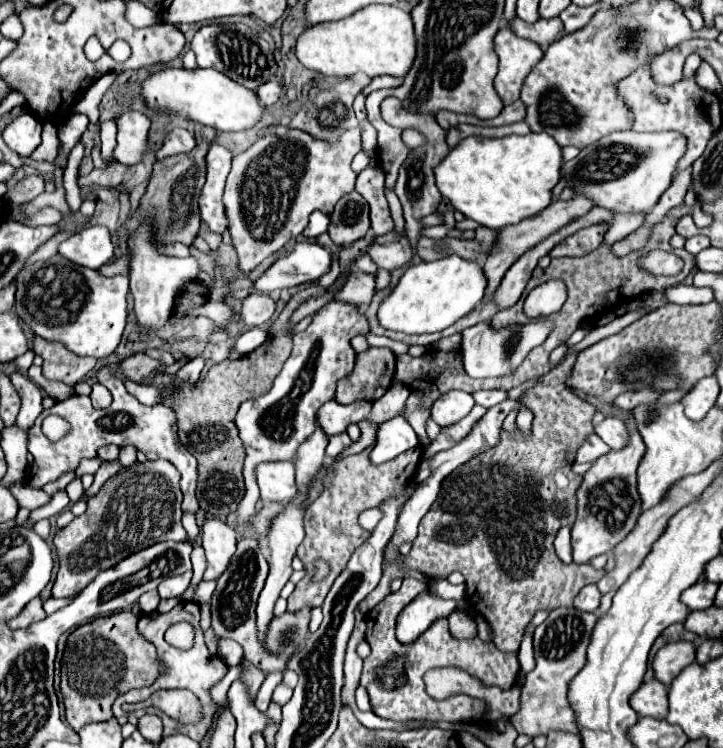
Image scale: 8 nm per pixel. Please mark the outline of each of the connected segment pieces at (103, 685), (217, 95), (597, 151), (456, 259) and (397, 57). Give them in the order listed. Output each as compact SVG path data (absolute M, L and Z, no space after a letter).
M123 610L95 618L71 632L61 662L61 694L65 718L75 732L91 722L109 720L111 706L119 694L131 688L151 686L161 676L163 664L157 658L157 650L137 632L137 620L131 610Z
M165 68L155 72L143 82L143 98L153 110L163 110L169 114L179 114L183 118L195 120L199 124L211 126L219 132L241 132L253 128L263 116L263 106L255 90L249 90L215 68L209 70L185 70L185 68Z
M613 132L591 146L583 148L577 158L563 164L563 178L567 178L569 184L575 186L577 194L593 196L593 202L597 206L605 206L609 210L621 212L651 212L651 208L657 204L659 196L671 186L677 162L683 158L687 150L687 140L679 132Z
M457 254L445 256L437 262L421 262L409 266L401 276L393 292L383 300L379 308L379 322L383 328L405 332L405 334L427 334L441 332L467 316L485 294L487 278L481 262L465 260Z
M373 4L349 18L323 22L307 28L297 40L297 58L309 70L325 76L353 76L365 72L369 78L399 76L405 78L417 56L417 40L411 14L399 6Z

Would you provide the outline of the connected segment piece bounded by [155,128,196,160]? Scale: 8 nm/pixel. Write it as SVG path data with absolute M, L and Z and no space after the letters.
M177 128L177 130L167 134L167 138L163 140L163 146L155 152L155 156L157 156L157 160L163 160L167 156L173 156L181 152L190 152L195 145L196 141L191 132Z

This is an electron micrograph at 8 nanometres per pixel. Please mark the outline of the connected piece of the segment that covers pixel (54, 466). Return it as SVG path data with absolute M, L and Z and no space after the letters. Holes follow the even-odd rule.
M109 366L101 368L97 378L113 394L113 404L109 408L95 410L91 400L86 399L86 396L73 394L66 400L55 402L49 410L43 410L43 414L37 418L37 424L29 430L27 448L35 458L35 466L33 466L33 474L29 476L27 484L33 486L33 488L43 488L47 482L53 482L63 472L75 470L83 458L95 458L97 450L101 446L107 446L107 444L117 444L117 446L133 444L147 456L147 460L169 460L181 472L181 492L183 492L181 510L183 510L183 514L185 512L197 514L197 510L199 510L199 504L197 504L197 498L195 498L197 460L179 442L175 412L169 406L145 406L145 404L141 404L133 394L127 392L127 388L123 384L123 378L117 376L117 372L113 368L109 368ZM49 414L63 416L67 422L71 422L71 432L61 442L51 442L41 432L43 418L47 418Z

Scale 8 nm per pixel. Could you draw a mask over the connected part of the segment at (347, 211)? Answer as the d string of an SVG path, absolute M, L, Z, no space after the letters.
M359 192L343 196L331 214L329 236L337 246L351 246L369 230L369 204Z

